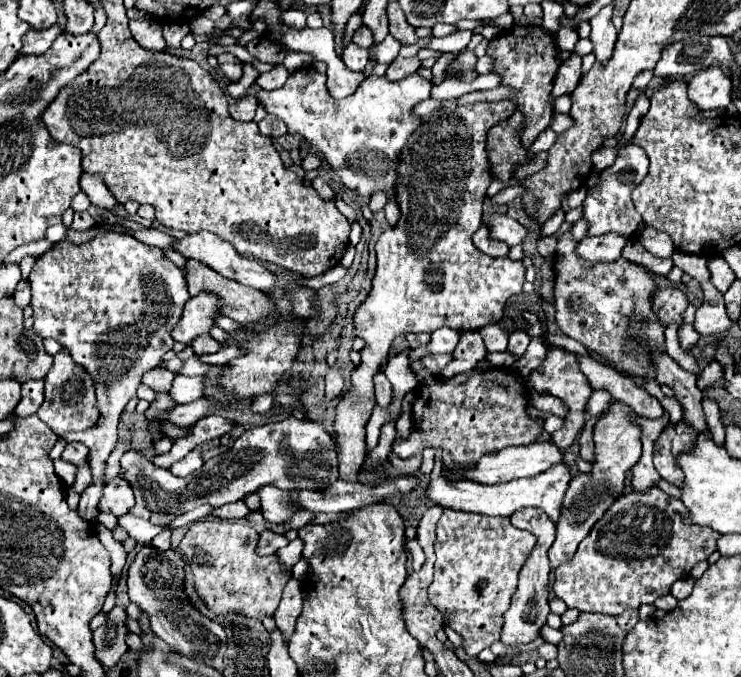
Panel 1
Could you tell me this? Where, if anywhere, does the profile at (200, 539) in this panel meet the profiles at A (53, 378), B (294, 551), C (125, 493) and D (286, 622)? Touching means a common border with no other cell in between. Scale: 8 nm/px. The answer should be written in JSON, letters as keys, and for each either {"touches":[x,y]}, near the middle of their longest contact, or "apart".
{"A":"apart","B":{"touches":[282,562]},"C":"apart","D":{"touches":[281,596]}}

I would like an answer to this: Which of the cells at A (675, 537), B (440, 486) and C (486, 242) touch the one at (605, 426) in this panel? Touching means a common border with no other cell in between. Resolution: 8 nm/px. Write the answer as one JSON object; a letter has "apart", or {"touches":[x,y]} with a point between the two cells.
{"A":{"touches":[588,532]},"B":{"touches":[562,500]},"C":"apart"}

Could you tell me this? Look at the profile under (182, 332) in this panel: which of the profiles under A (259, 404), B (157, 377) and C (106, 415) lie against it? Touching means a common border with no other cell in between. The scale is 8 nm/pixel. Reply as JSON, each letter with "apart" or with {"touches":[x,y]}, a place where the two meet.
{"A":"apart","B":"apart","C":{"touches":[179,319]}}

